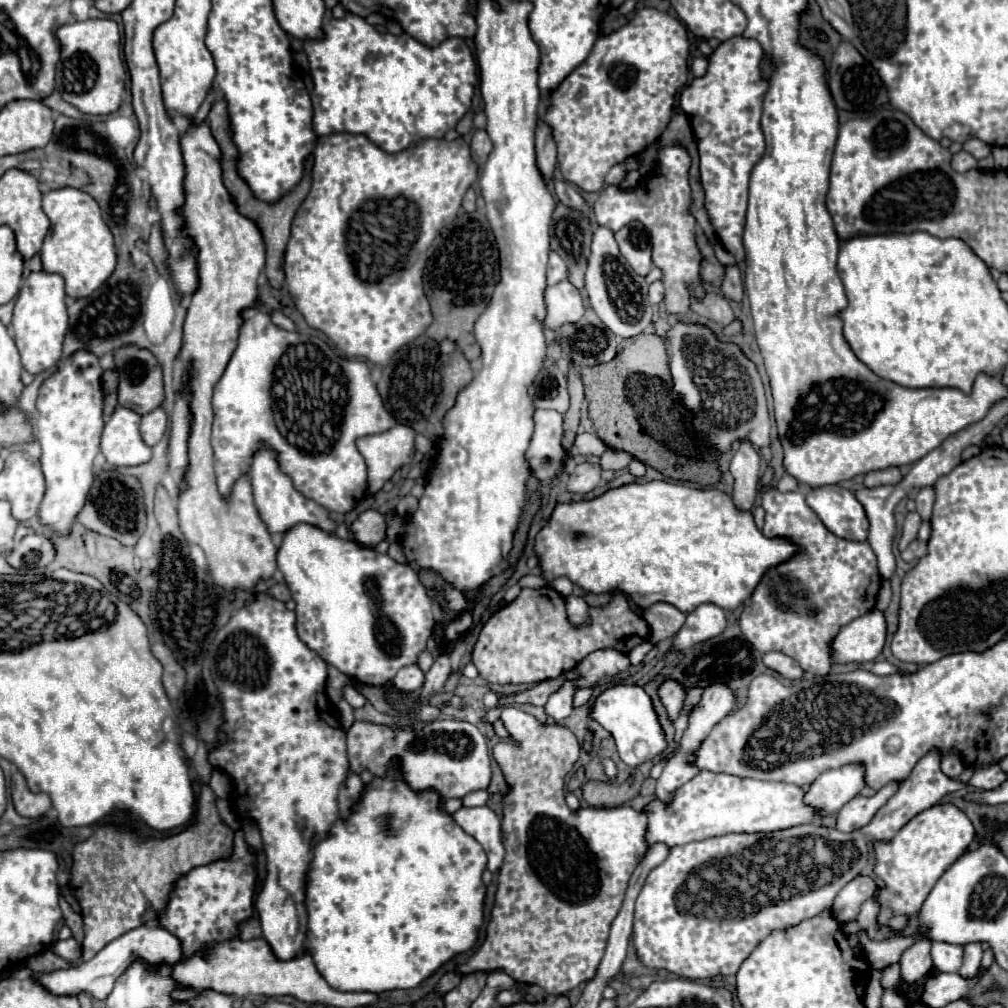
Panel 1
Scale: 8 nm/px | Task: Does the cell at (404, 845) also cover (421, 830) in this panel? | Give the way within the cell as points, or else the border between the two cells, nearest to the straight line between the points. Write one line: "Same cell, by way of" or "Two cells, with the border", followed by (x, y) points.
Same cell, by way of (412, 838)

